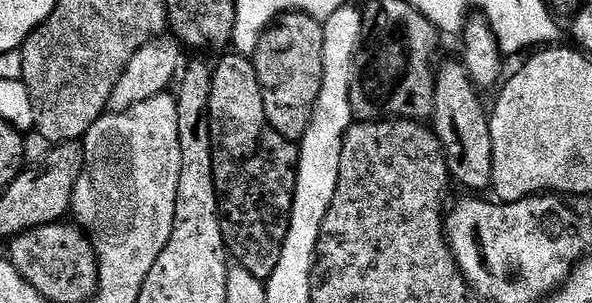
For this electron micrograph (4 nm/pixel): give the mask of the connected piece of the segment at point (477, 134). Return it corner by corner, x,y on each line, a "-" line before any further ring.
463,61
448,62
436,71
436,87
434,88
434,112
430,119
444,153
448,156
448,172
453,183
465,186
468,192
484,192
492,185
494,176
494,144
490,136
490,114
480,103
481,91
472,82

